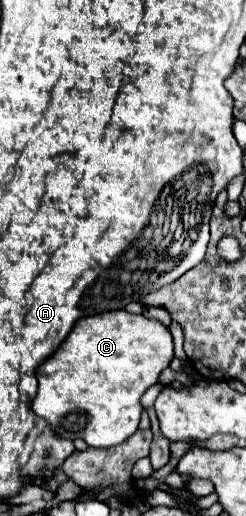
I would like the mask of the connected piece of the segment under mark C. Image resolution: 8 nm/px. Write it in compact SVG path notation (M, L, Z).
M110 310L96 316L88 316L76 322L62 346L38 368L38 394L32 400L32 410L46 418L60 438L82 438L88 446L110 448L128 440L140 424L144 412L140 398L158 382L162 370L170 366L174 358L174 340L170 330L144 314L130 314L126 310Z

